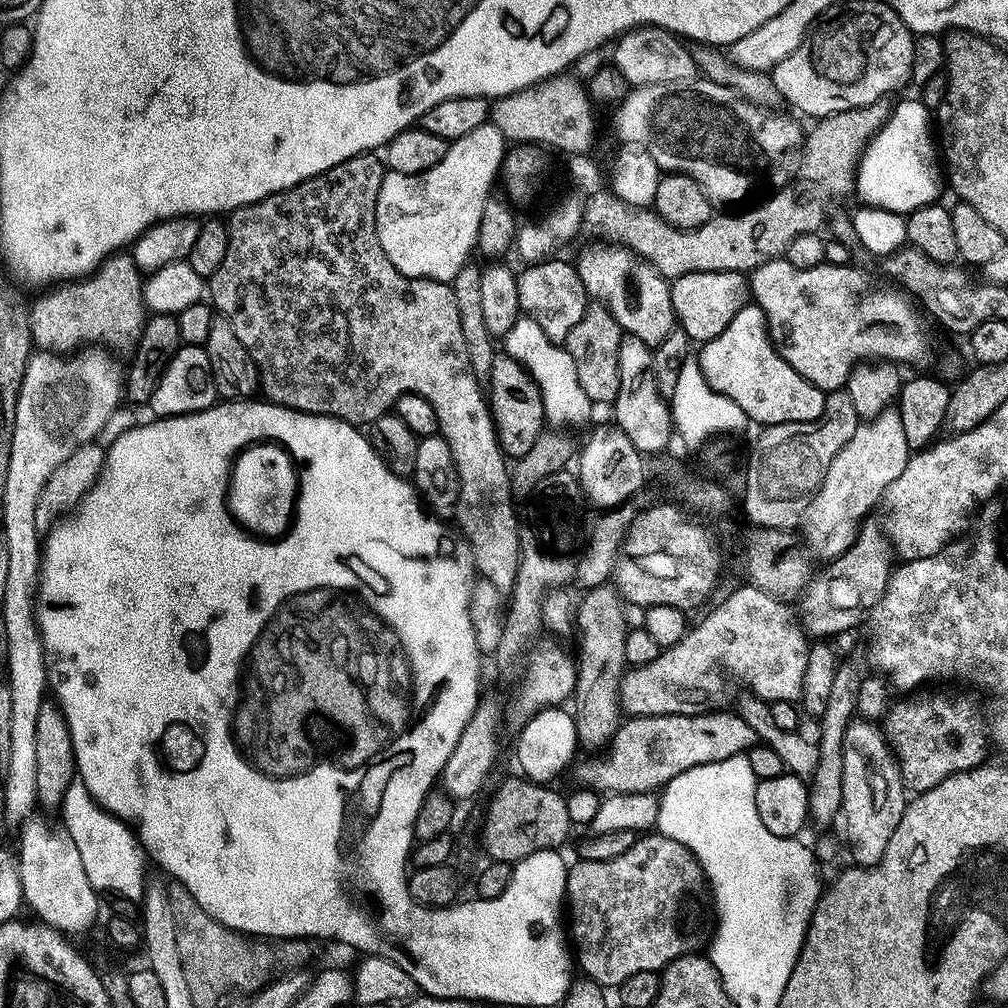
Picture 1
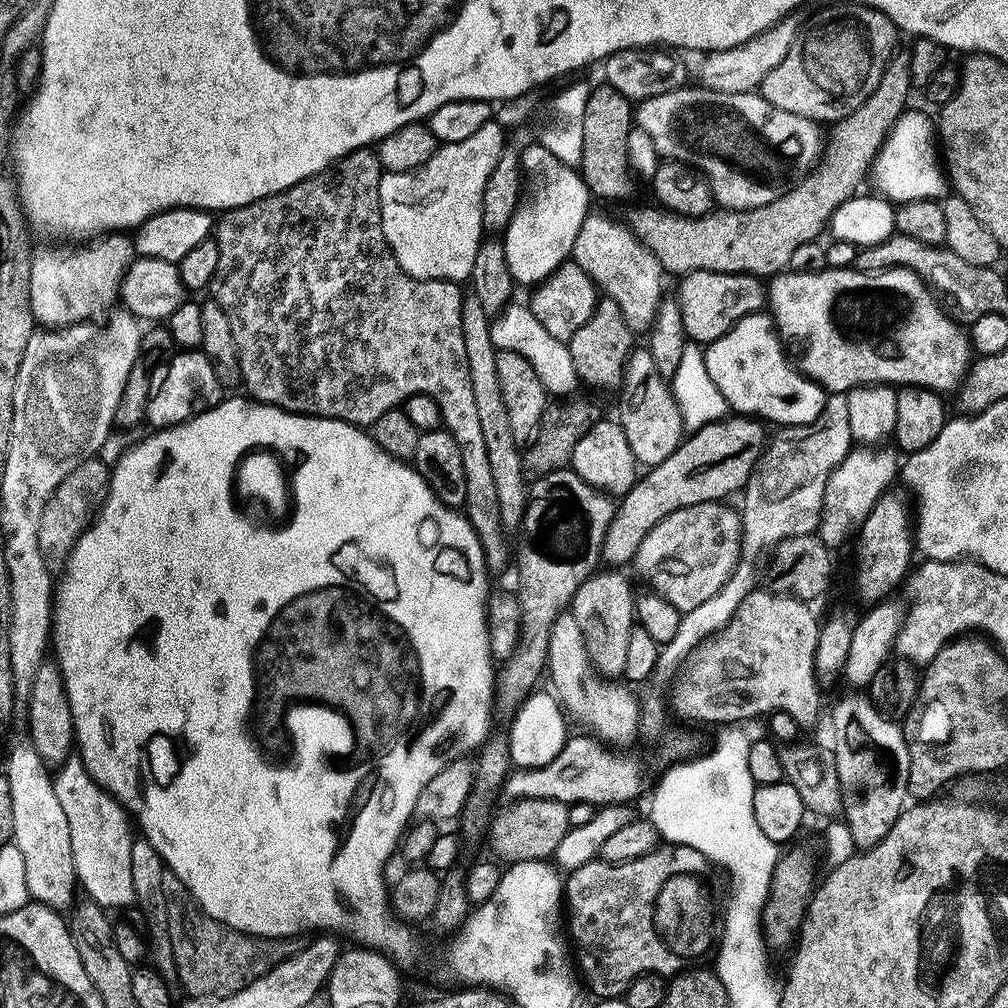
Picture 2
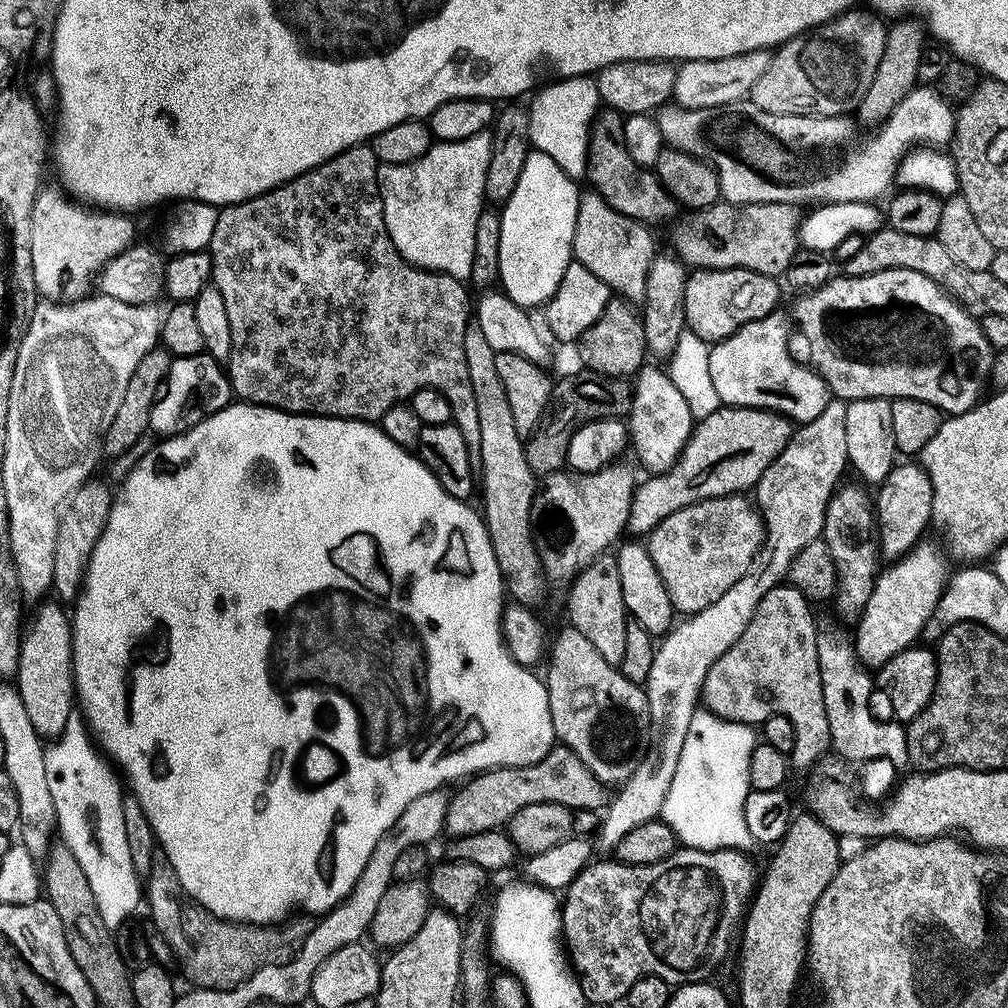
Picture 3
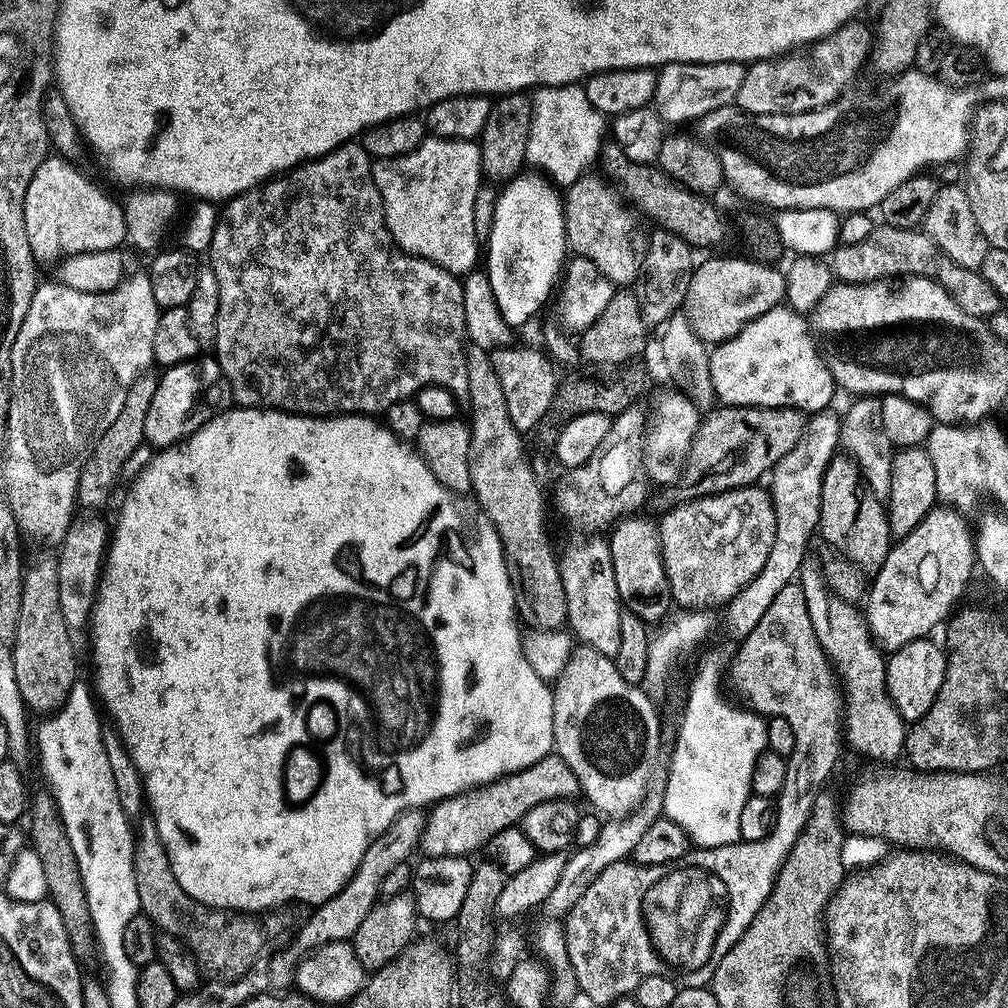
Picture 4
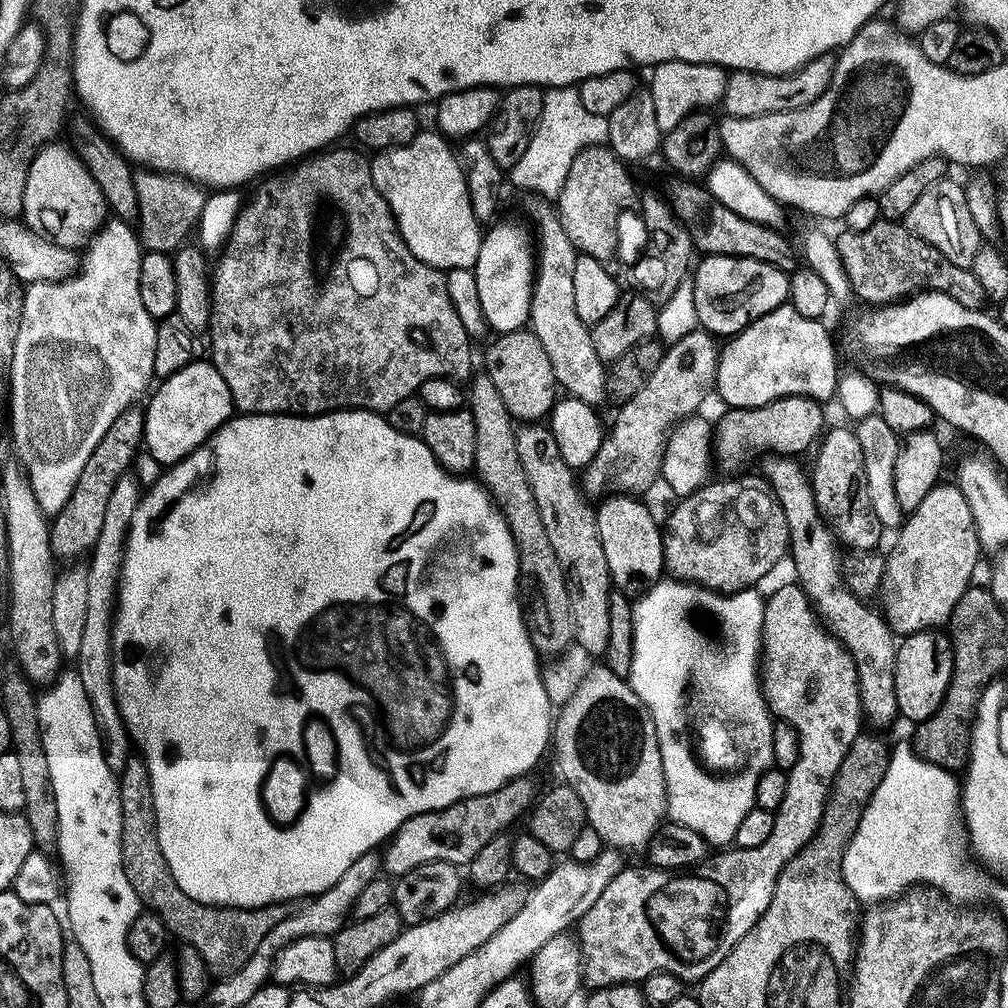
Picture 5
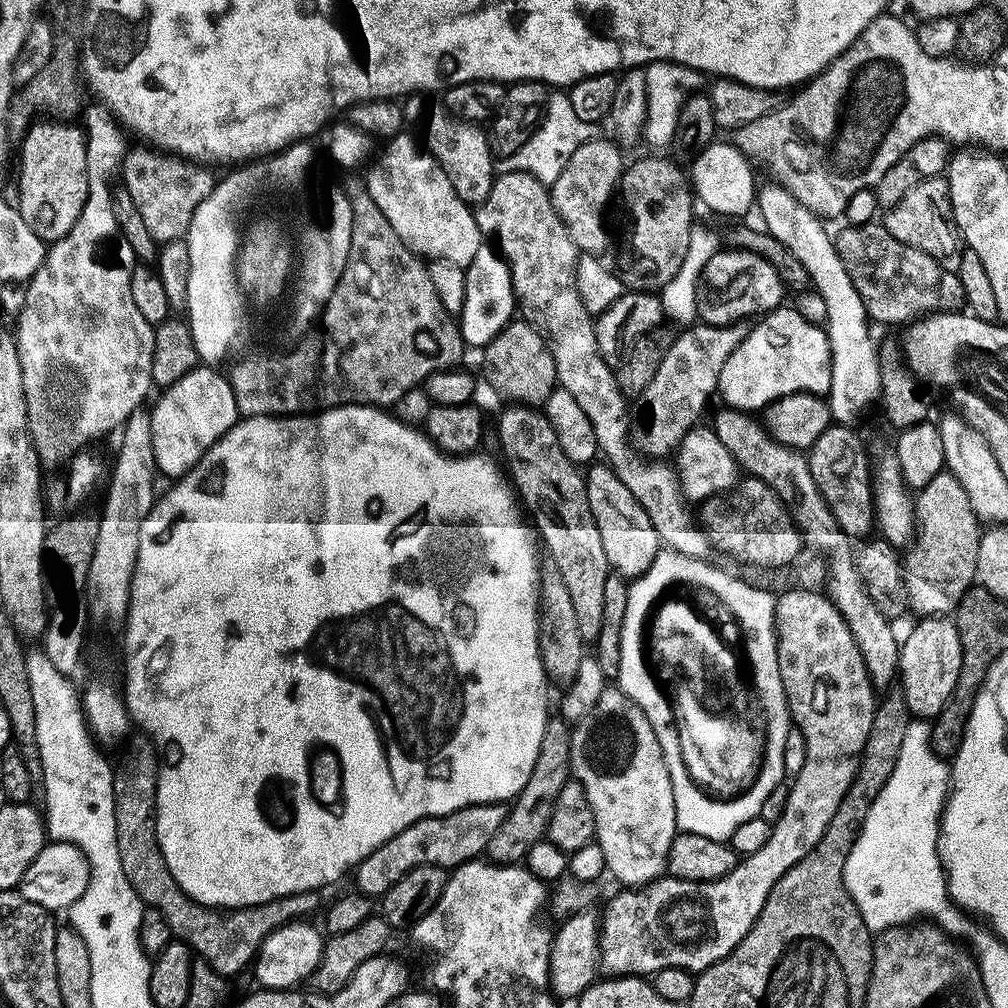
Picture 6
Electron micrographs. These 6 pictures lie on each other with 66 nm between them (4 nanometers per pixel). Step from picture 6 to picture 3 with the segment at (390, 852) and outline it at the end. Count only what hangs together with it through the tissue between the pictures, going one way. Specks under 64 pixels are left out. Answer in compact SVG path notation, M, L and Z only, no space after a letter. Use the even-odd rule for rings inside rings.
M553 746L540 760L533 760L526 766L490 768L457 788L460 789L456 796L454 792L449 799L444 819L443 831L452 838L503 829L514 818L514 814L518 814L518 810L526 810L526 806L542 802L594 812L603 809L610 800L609 789L574 753L563 746Z

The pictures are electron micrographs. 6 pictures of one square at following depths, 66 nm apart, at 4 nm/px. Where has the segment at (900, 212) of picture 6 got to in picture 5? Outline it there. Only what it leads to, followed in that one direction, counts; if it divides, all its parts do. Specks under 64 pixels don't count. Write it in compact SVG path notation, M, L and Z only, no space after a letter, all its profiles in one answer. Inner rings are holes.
M951 178L938 181L918 198L918 202L914 202L910 214L904 216L902 223L910 234L934 246L935 250L941 251L953 264L971 269L974 256L982 245L982 233L970 214L967 191L960 187Z

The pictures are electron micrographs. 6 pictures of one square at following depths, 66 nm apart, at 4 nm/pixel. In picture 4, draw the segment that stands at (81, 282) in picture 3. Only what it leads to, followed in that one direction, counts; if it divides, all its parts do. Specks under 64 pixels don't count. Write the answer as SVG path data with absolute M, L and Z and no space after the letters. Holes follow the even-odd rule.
M52 154L43 160L38 170L34 170L34 178L30 178L24 221L32 254L37 261L59 261L63 256L79 256L81 252L110 252L125 243L123 207L117 201L115 204L90 177L83 176L76 168L79 167L73 161Z

